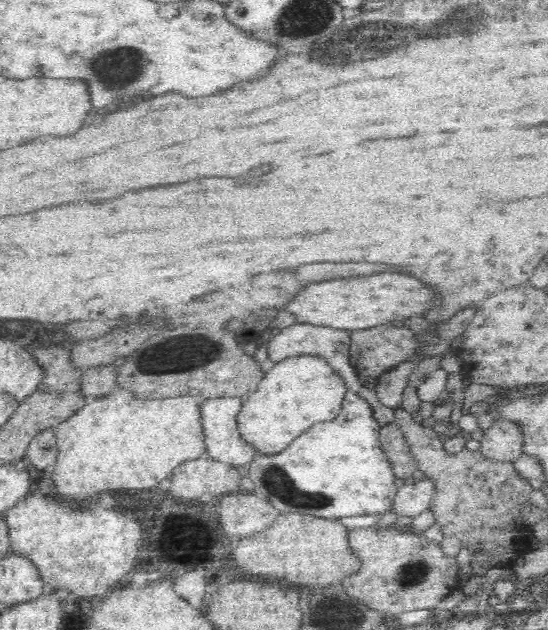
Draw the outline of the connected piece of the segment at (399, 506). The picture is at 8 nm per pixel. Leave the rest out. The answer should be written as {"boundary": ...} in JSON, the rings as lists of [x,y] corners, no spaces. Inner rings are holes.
{"boundary":[[[425,477],[417,482],[410,480],[399,488],[390,512],[410,518],[419,516],[431,506],[434,491],[434,479]]]}

